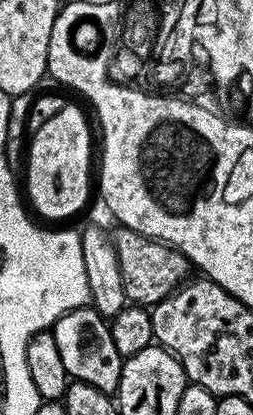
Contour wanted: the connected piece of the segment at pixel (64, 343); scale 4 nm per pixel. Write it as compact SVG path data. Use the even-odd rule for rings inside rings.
M91 305L78 307L55 320L53 334L57 349L61 352L61 362L72 380L93 385L93 389L101 389L110 396L118 392L125 356L117 353L106 318L100 316Z

